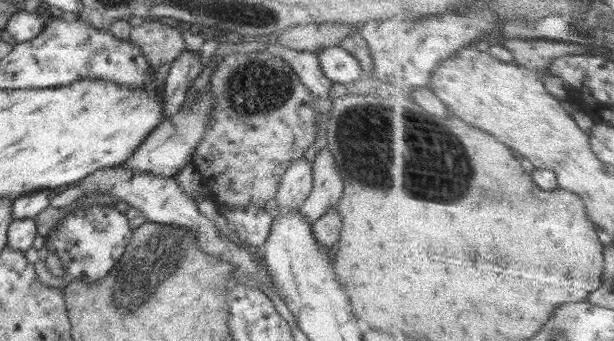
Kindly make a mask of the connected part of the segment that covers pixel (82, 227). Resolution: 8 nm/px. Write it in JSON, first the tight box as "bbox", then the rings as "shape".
{"bbox":[44,205,133,284],"shape":[[[83,205],[55,223],[55,227],[44,237],[45,245],[51,245],[61,259],[68,279],[72,278],[91,284],[103,279],[127,247],[133,235],[131,222],[125,212],[107,205]]]}

